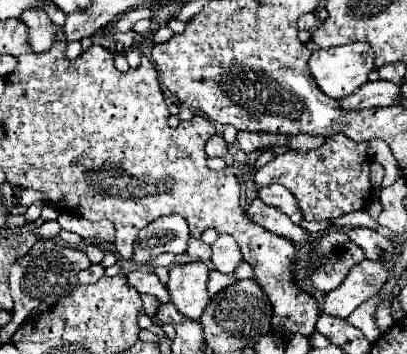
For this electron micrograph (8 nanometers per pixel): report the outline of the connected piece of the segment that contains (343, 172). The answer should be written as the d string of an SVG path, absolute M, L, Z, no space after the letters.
M339 133L329 137L319 149L287 151L254 173L257 189L276 181L295 193L307 221L325 221L359 211L373 195L373 187L369 183L367 143L355 143L347 135Z

